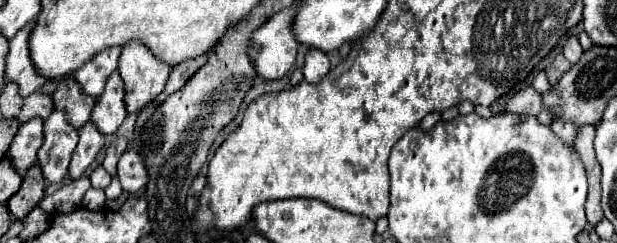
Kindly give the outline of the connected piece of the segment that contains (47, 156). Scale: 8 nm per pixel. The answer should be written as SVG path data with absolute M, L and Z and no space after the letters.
M55 109L43 125L43 145L37 153L37 165L43 171L45 185L59 183L67 175L71 153L77 145L77 129L67 123L61 109Z

